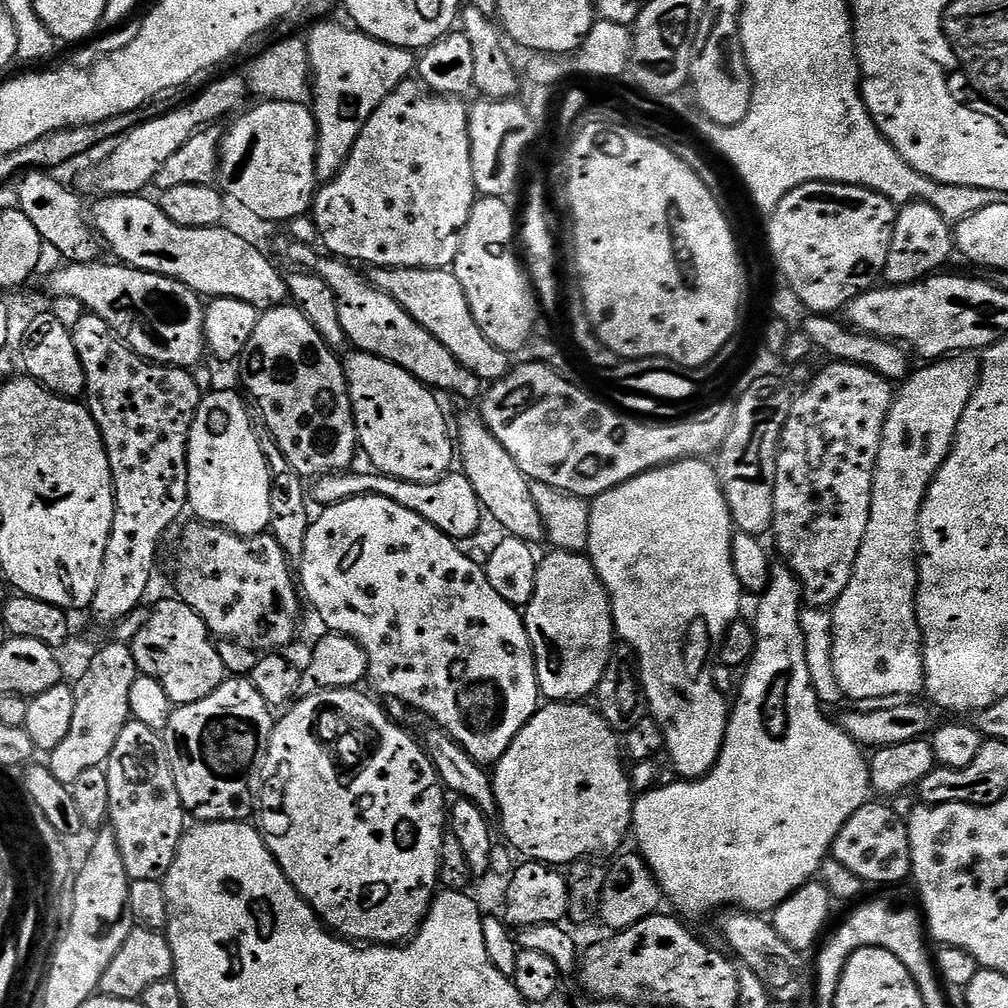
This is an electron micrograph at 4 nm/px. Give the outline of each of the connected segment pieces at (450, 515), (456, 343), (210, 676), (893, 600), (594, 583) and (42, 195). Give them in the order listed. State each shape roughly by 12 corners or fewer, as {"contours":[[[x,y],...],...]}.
{"contours":[[[356,471],[310,488],[327,506],[390,498],[457,542],[480,528],[480,499],[463,471],[429,484]],[[372,268],[390,294],[470,374],[495,382],[509,353],[478,330],[446,268]],[[180,599],[151,605],[130,642],[136,670],[173,706],[210,698],[220,649]],[[953,354],[899,385],[870,522],[830,608],[852,700],[916,698],[920,512],[980,384]],[[587,555],[537,563],[522,612],[541,697],[580,702],[614,655]],[[29,172],[18,207],[65,261],[101,259],[81,197]]]}

